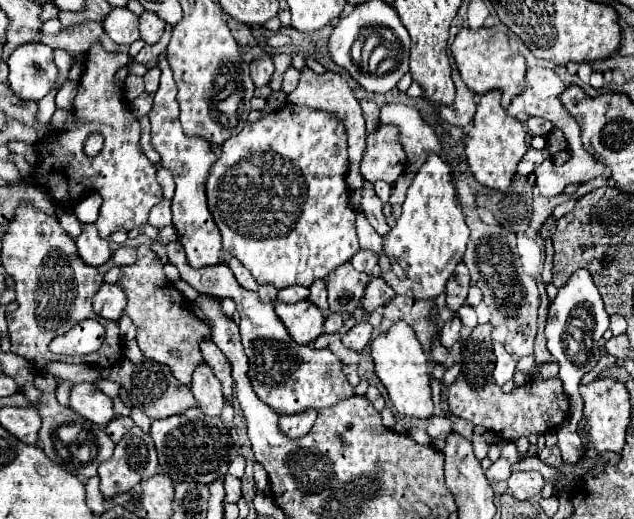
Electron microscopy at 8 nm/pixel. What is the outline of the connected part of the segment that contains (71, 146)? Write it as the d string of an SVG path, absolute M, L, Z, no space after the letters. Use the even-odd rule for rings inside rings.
M101 42L91 44L83 60L83 74L73 100L73 116L77 126L57 130L35 144L37 162L33 166L31 182L35 182L39 188L43 186L43 190L65 208L75 208L85 194L99 192L103 196L103 206L95 226L99 236L107 242L111 240L111 234L121 228L125 232L143 228L147 224L149 210L163 200L163 190L155 178L157 168L141 152L139 120L125 100L123 88L115 84L117 70L129 64L129 60L131 58L123 52L107 52ZM91 132L101 132L105 138L105 146L95 158L89 158L83 152L83 142Z

